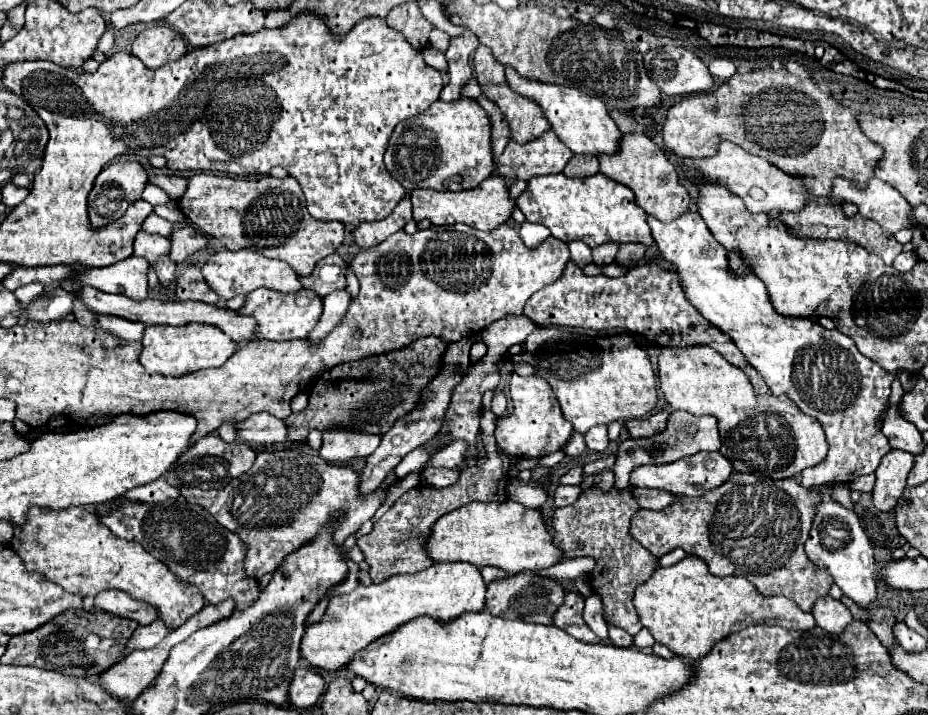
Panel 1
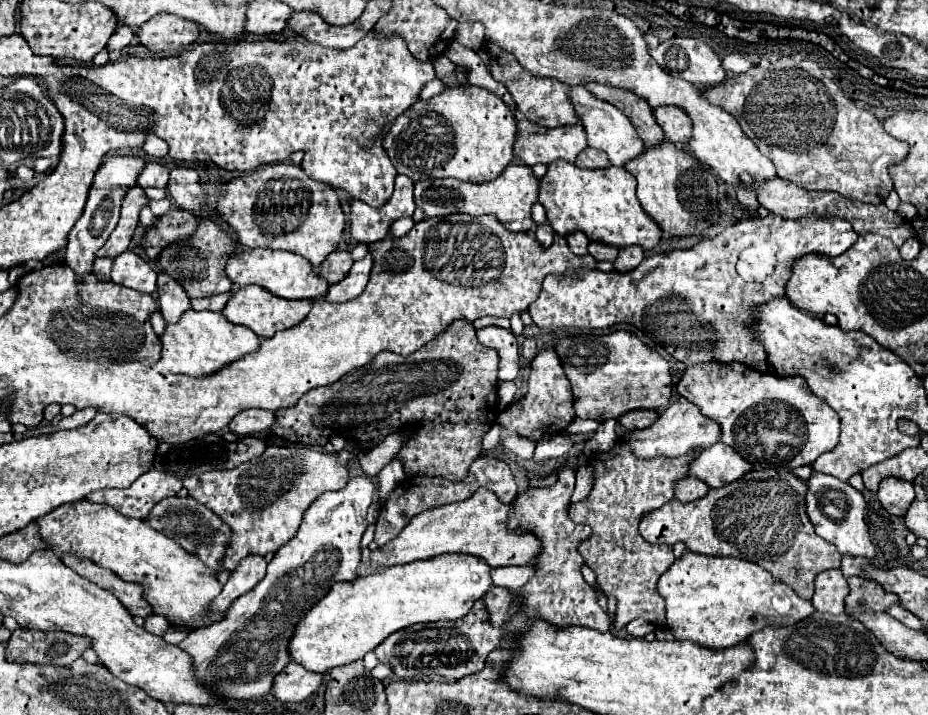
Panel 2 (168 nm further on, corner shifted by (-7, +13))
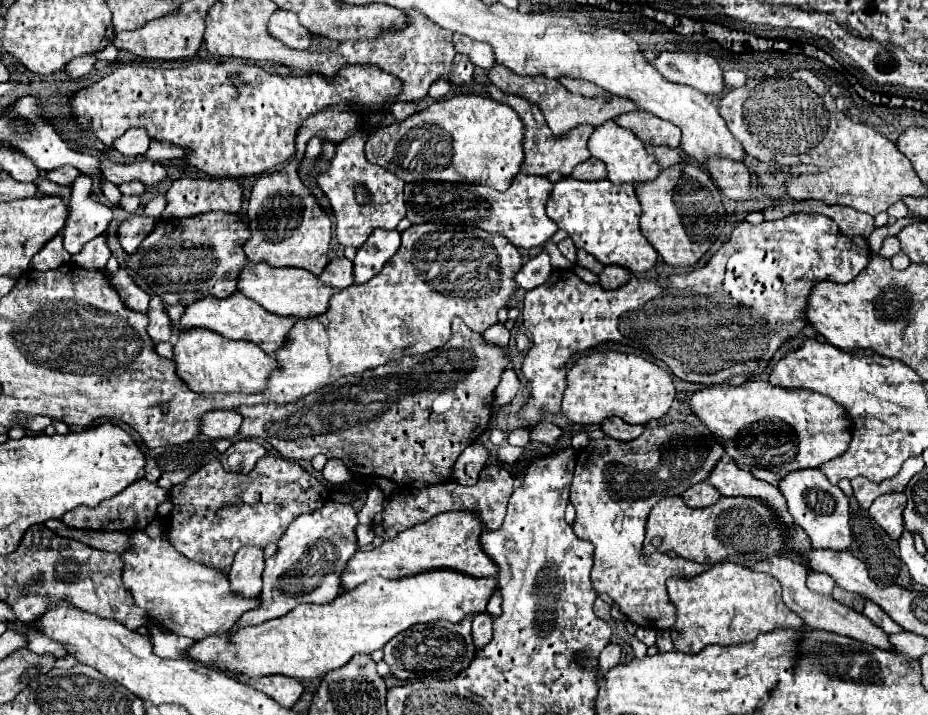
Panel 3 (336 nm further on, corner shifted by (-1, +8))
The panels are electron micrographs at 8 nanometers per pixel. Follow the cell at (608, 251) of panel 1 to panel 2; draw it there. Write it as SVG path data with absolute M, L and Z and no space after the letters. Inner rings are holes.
M592 241L588 245L588 253L596 259L596 261L614 261L618 255L618 249L612 245L604 245L604 243L596 243Z

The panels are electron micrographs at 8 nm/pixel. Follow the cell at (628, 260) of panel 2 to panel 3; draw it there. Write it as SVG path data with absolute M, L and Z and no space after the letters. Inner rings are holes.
M612 264L612 266L606 266L604 268L604 272L600 274L600 286L602 288L620 288L620 286L624 286L628 280L630 280L630 276L632 276L632 272L628 270L628 268L622 268L622 266L618 266L618 264Z

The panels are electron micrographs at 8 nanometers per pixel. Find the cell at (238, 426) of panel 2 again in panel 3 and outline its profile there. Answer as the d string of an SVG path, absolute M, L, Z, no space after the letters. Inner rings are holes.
M216 410L204 416L200 428L208 438L234 438L242 422L244 422L242 414L234 410Z

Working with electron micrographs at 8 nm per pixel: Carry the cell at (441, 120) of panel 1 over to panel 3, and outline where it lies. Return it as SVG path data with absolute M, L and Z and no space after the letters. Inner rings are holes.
M456 94L452 98L436 100L428 108L412 114L402 122L378 128L366 140L366 156L370 162L380 164L388 172L402 178L404 182L422 182L422 180L470 182L470 184L484 184L504 192L512 182L512 176L520 172L520 164L524 158L522 138L524 138L524 124L510 106L484 98L480 94Z

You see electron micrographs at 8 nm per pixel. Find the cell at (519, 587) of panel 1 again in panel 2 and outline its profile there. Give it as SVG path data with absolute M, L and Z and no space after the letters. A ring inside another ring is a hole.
M494 585L484 595L484 605L488 609L488 617L494 627L502 627L510 619L510 615L516 613L512 599L514 599L514 593L510 593L508 589L502 589L502 587L494 587Z

